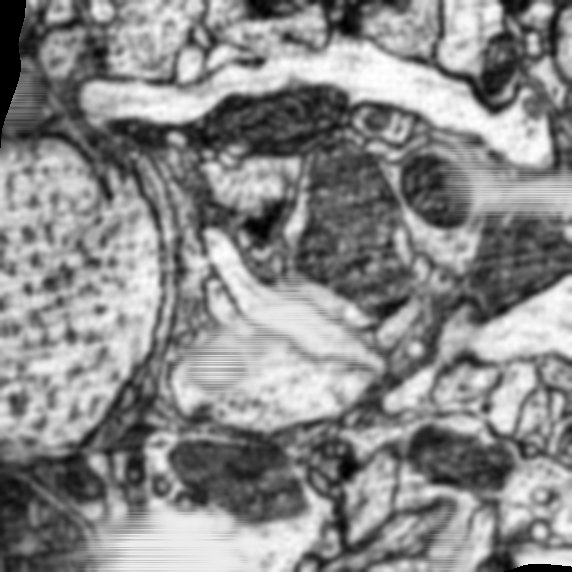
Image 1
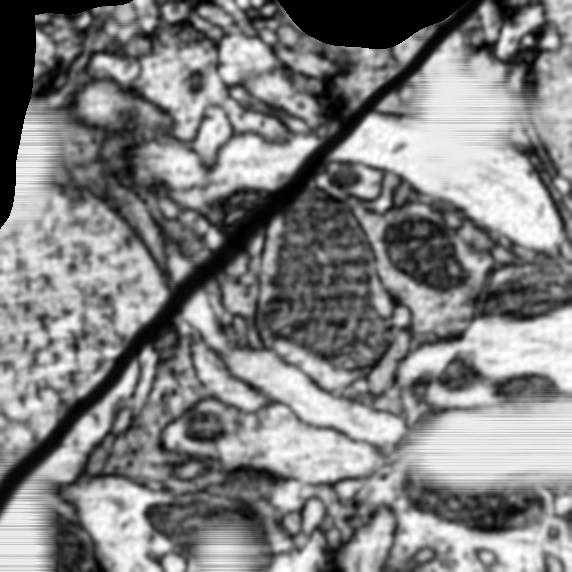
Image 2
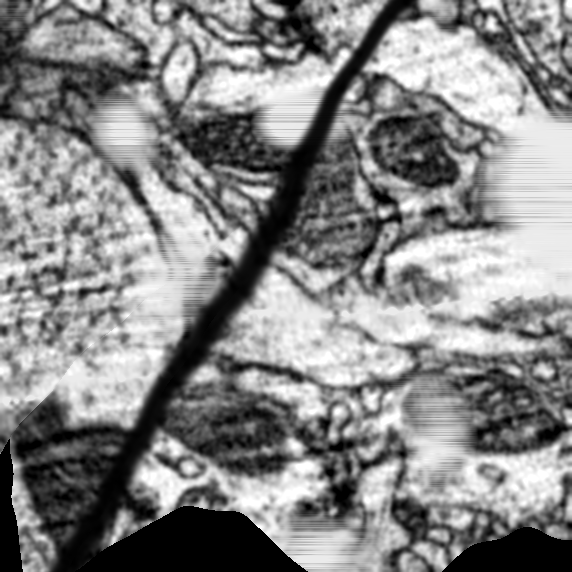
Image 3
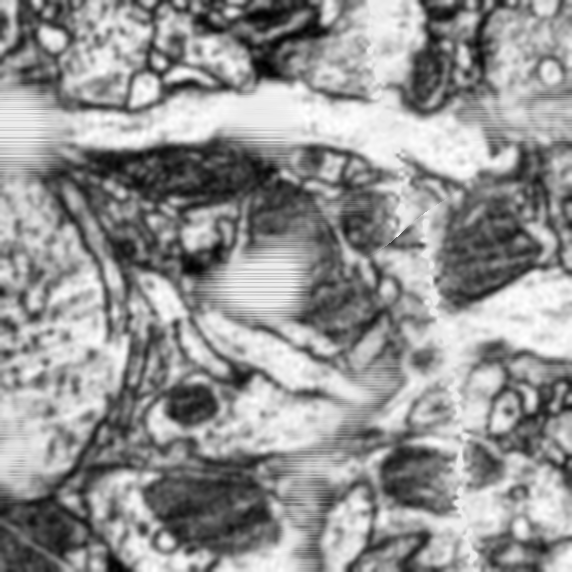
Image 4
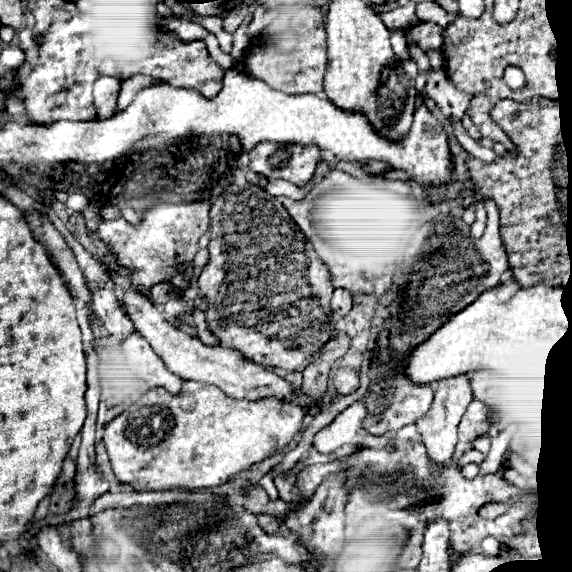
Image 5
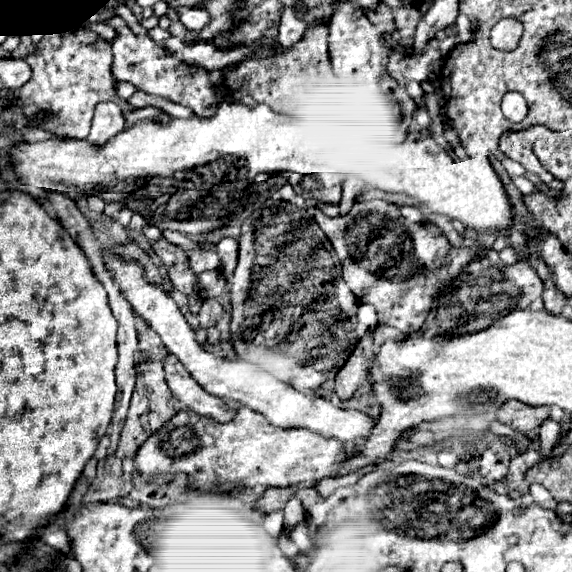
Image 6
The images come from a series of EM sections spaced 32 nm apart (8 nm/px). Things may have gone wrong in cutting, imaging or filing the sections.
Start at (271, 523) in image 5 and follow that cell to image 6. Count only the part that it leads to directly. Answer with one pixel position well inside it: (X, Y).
(289, 549)

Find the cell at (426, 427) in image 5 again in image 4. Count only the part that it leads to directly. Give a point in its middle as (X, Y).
(489, 381)

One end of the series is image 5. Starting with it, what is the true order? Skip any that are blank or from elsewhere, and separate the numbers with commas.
5, 1, 4, 6, 2, 3

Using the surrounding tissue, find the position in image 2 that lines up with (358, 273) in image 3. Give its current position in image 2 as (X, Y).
(367, 374)

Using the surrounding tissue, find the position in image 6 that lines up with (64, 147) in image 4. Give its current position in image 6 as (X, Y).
(30, 179)

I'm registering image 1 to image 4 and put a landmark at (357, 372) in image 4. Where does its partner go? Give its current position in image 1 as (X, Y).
(385, 344)

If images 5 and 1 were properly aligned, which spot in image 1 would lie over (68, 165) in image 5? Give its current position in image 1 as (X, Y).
(144, 126)

